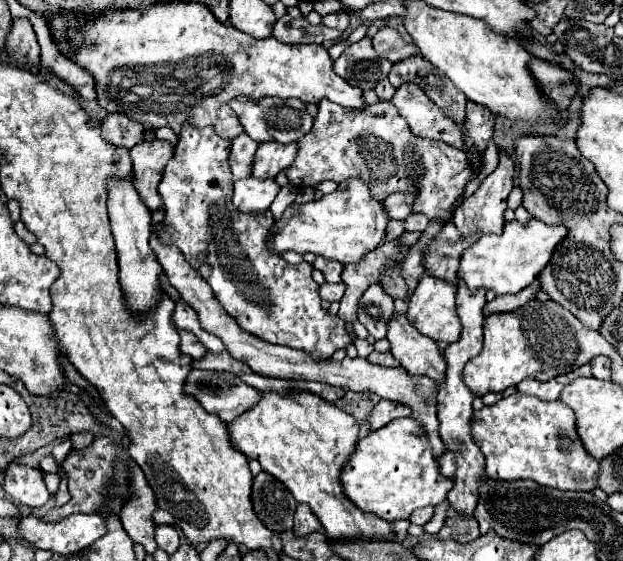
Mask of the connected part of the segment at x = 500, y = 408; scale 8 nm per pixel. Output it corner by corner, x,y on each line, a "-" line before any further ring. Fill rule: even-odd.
523,393
475,411
473,437
485,455
487,477
493,481
531,479
561,491
591,491
597,485
599,461
585,449
575,421
575,413
563,401
541,401

